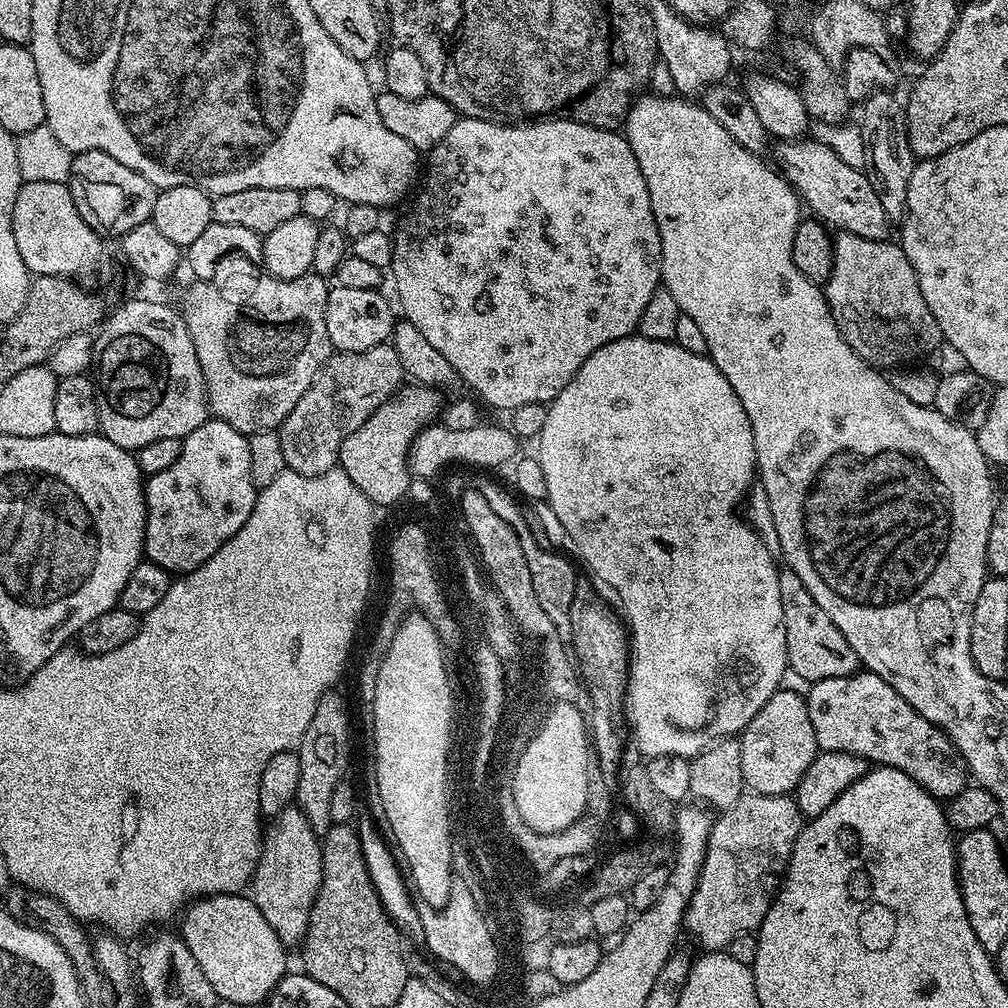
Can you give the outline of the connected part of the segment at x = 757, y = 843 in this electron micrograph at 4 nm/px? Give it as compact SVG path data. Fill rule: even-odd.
M748 792L734 806L723 809L715 817L704 855L704 865L696 883L694 894L688 903L683 927L701 944L704 950L724 950L743 932L755 933L766 918L768 907L780 891L784 873L788 870L790 854L800 831L804 829L806 817L798 810L791 795L775 796Z

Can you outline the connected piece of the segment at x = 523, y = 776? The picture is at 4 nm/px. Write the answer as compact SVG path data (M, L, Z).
M556 702L543 713L548 724L544 732L534 732L528 745L517 760L512 774L512 792L517 812L533 832L558 832L566 830L588 807L588 728L584 725L586 716L579 712L572 702Z

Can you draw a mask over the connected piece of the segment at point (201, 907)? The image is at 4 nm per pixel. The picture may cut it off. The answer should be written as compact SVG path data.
M247 895L197 898L183 909L179 920L180 939L194 954L198 966L202 966L202 974L206 974L206 982L214 986L214 994L223 1002L263 1005L289 971L289 953L284 943Z

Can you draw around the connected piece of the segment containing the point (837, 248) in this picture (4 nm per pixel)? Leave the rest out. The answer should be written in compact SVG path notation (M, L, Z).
M837 231L832 241L834 250L834 266L830 270L828 283L823 285L824 297L832 311L834 322L846 338L846 342L867 364L881 370L896 370L901 366L912 366L923 356L937 351L942 344L938 330L938 322L934 322L934 314L930 314L930 306L926 306L926 298L922 298L922 290L918 286L918 278L914 274L914 266L910 266L910 258L906 258L904 249L899 243L888 240L867 240L858 238L858 234Z

